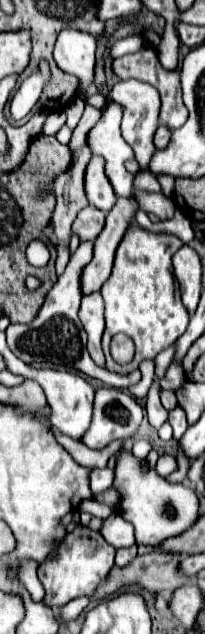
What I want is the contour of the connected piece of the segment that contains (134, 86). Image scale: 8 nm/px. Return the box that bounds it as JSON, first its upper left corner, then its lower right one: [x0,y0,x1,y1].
[108,79,160,191]

